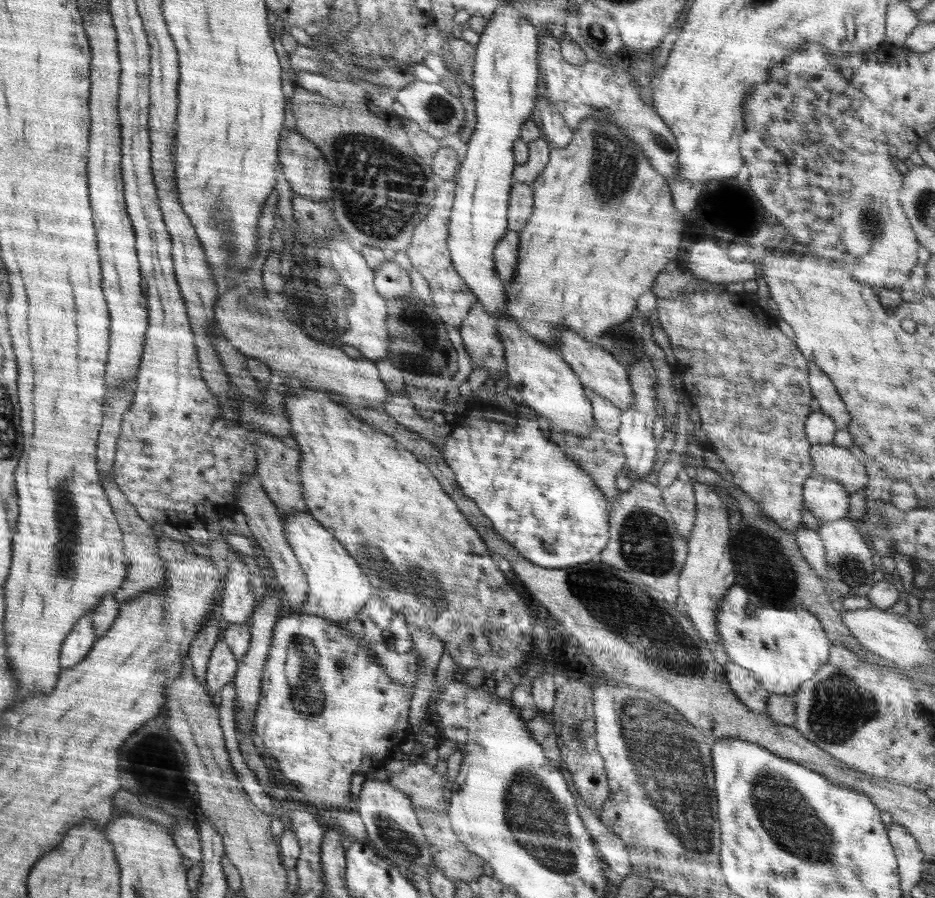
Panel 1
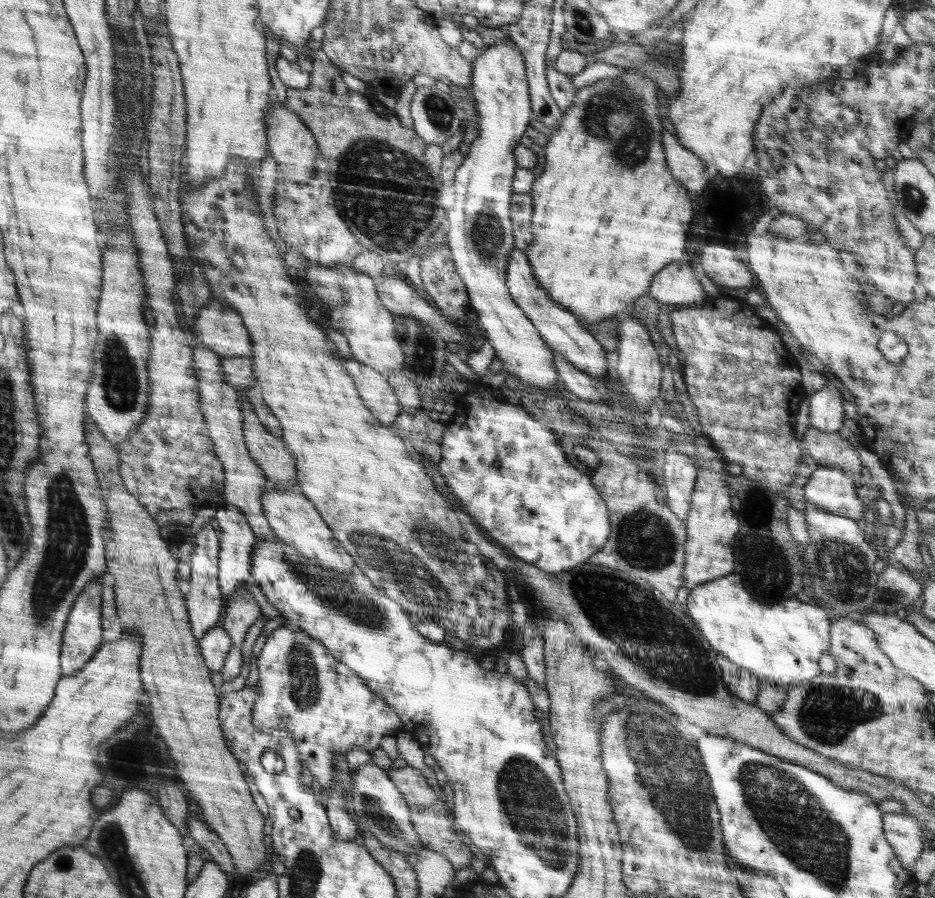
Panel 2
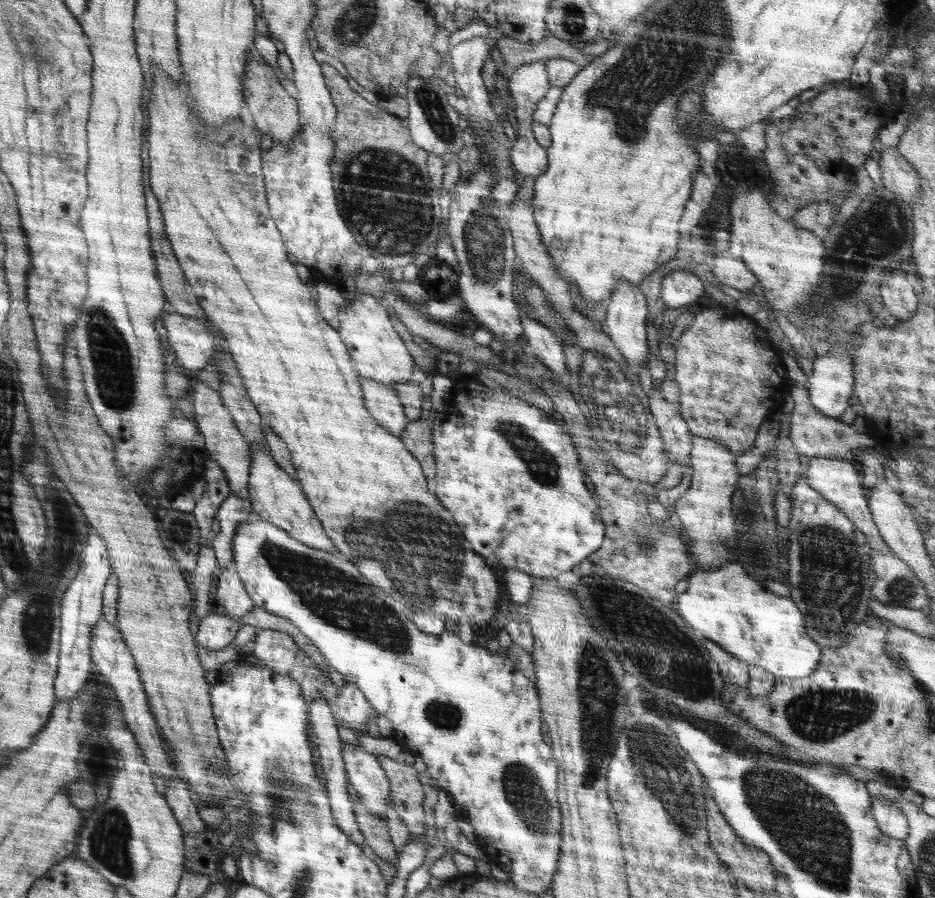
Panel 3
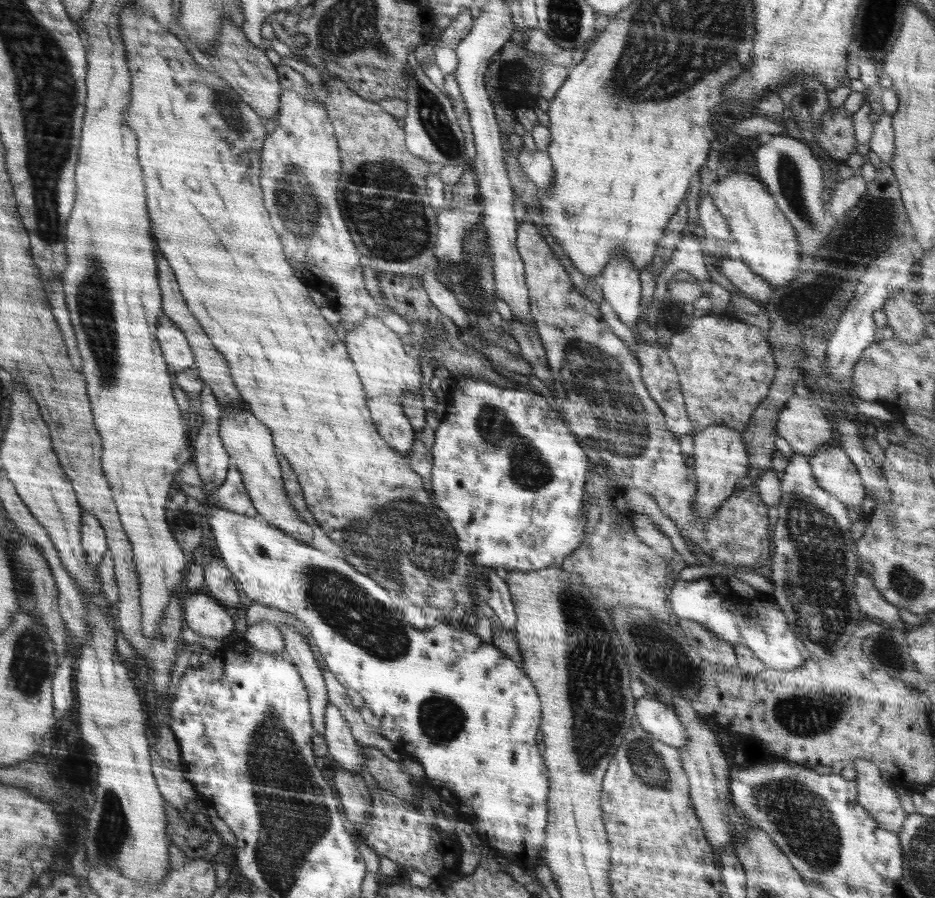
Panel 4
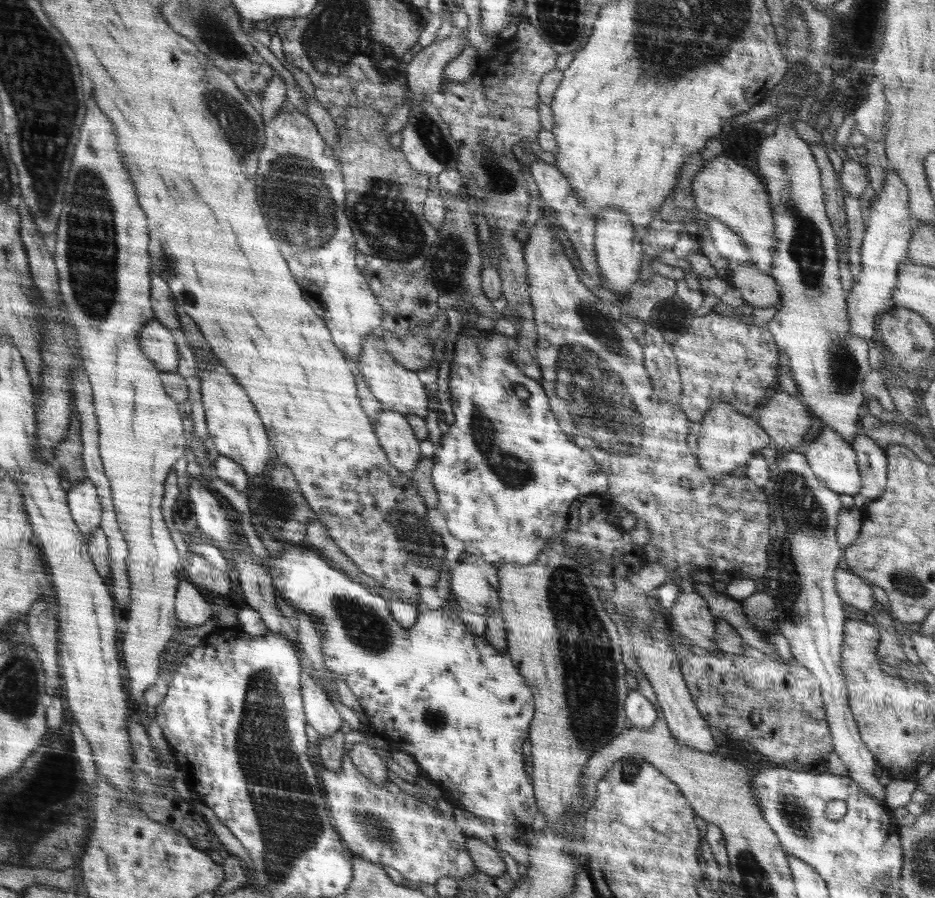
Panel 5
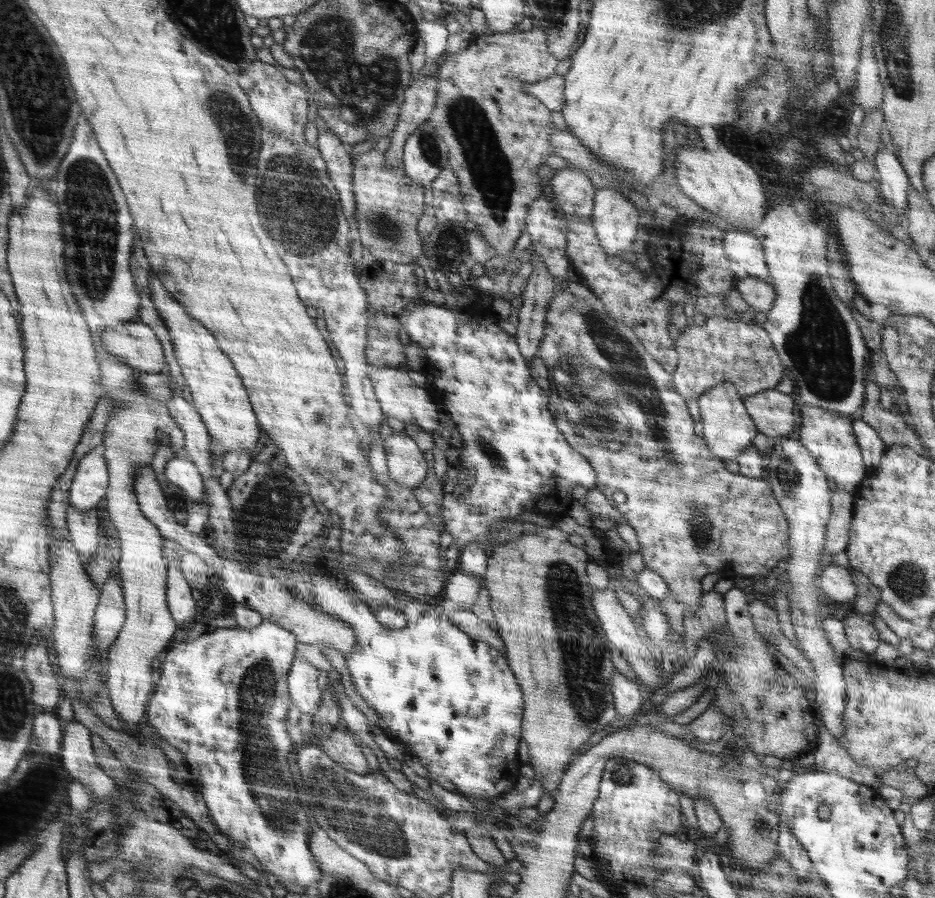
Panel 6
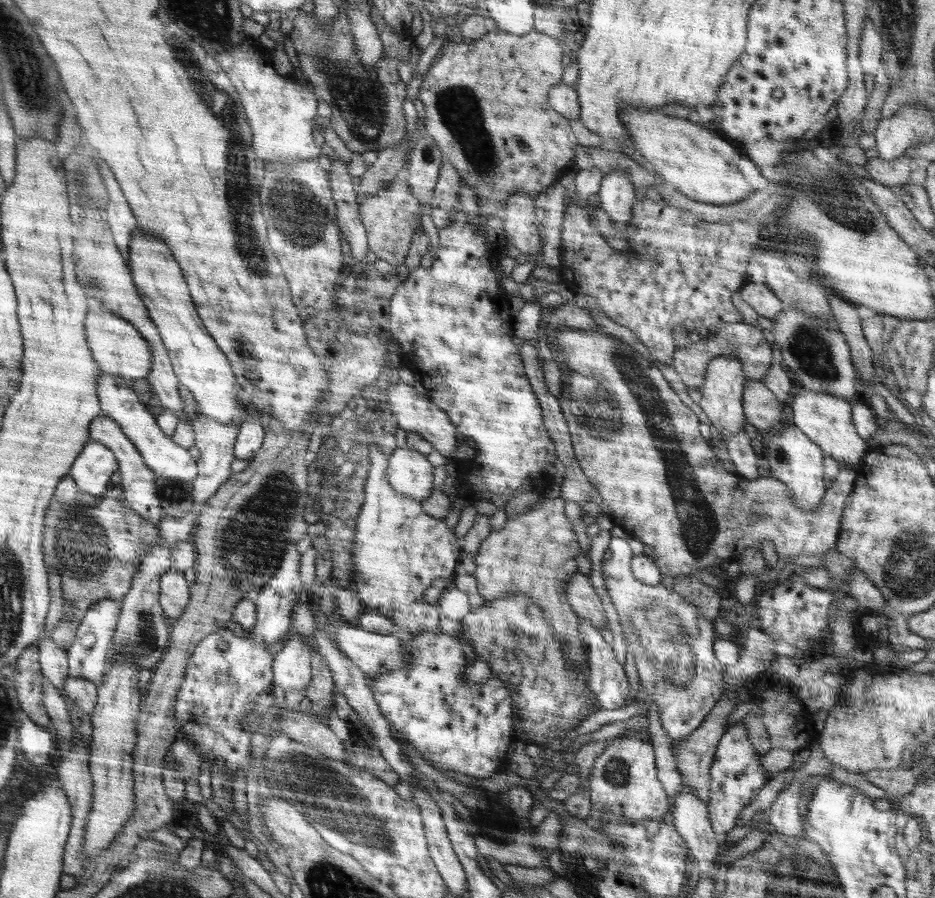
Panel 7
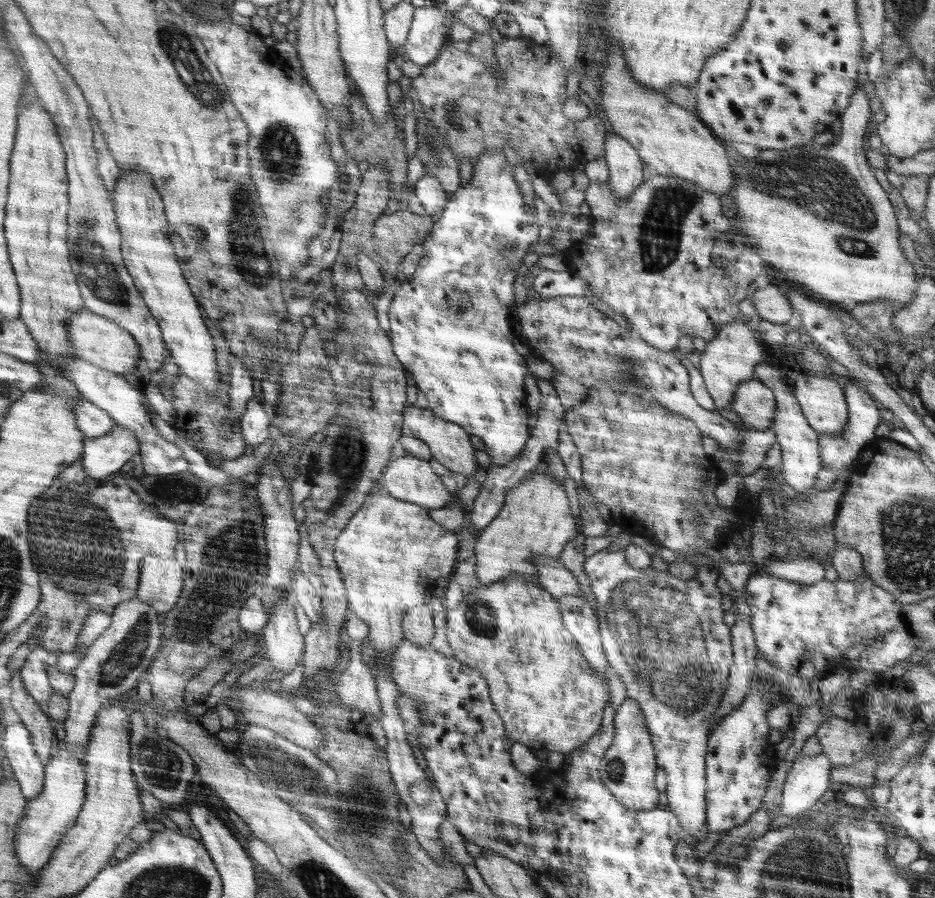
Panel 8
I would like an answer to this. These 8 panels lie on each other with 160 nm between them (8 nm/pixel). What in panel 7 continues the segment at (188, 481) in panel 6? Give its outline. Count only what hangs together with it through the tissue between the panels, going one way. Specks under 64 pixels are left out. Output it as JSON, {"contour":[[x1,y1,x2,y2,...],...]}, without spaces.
{"contour":[[103,374,99,378,98,395,101,401,101,411,120,425,121,431,134,444,146,466,154,471,158,477,193,482,198,474,197,462,192,459,188,449,177,446,173,442,173,437,162,432,152,416,151,408,145,405,135,394,136,391,128,388,127,382,119,376]]}

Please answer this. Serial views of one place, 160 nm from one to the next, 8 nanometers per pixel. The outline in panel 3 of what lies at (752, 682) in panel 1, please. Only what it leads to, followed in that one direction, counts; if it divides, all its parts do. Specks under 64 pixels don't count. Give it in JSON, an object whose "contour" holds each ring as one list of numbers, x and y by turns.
{"contour":[[706,637,702,640,702,644,708,650,708,654,712,656,712,660,715,660,716,664,718,664,724,683,732,683,734,686,747,688,747,682,749,681,748,664,738,660,729,652,726,652,719,644,708,640]]}

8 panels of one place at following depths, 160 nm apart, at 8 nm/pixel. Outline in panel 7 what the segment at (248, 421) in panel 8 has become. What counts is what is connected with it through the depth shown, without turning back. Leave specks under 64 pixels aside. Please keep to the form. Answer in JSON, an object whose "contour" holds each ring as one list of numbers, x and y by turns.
{"contour":[[250,413,247,418,239,424,239,431,234,448,235,458,240,460,251,460,262,447,265,428,260,423,258,413]]}

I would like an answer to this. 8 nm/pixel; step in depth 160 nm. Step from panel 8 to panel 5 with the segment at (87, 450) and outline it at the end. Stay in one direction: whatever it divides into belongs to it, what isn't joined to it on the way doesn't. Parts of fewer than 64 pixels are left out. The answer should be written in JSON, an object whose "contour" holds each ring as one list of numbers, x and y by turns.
{"contour":[[90,478,84,479,79,486,70,488,69,508,84,537,89,539,92,532,101,530,102,503,98,489]]}

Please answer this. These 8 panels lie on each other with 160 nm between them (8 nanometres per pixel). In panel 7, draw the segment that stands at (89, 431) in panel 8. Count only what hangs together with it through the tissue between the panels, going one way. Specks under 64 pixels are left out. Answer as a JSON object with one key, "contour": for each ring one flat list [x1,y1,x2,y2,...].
{"contour":[[99,415,93,420,90,426,90,441,99,441,100,444,104,444,107,448,112,450,112,453,115,454,115,457,120,463,122,480,120,485,124,491,123,496,125,502,132,510,139,513,140,516,158,526,160,516,162,516,163,513,163,509,158,504,156,493,155,482,158,476,146,466,144,459,140,453,138,453,134,444,132,444,130,439,121,431,120,425,108,416,103,417,102,415]]}

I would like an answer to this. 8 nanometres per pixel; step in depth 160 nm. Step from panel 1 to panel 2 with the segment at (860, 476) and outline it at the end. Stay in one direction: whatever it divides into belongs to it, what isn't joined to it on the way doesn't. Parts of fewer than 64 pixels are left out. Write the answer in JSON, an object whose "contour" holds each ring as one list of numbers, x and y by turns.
{"contour":[[809,425,801,441,817,465,841,468,852,480,859,482,861,458,848,439,840,437,838,432,822,432]]}

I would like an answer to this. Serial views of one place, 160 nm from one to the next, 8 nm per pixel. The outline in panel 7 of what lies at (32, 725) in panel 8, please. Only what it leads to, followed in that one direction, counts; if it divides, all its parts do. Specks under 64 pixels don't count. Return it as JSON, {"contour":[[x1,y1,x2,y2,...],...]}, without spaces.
{"contour":[[28,646,15,660,15,688,24,714,38,726,50,726,44,710,44,676,39,663,39,648]]}

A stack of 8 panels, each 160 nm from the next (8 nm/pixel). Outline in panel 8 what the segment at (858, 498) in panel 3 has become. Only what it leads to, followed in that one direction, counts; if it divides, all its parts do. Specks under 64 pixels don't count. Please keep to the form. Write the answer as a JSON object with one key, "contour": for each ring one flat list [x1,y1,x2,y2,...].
{"contour":[[805,371,794,384,793,397,818,434,841,435,848,422,842,382]]}

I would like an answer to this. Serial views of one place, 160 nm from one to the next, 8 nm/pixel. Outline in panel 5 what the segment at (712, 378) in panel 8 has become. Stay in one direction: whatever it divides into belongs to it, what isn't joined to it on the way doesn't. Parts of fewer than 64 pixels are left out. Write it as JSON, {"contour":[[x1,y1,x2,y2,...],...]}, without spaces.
{"contour":[[728,403,715,404,700,421,698,452,695,456,702,470,711,479,721,479,730,475,739,466,746,466,760,450,772,442,769,434,749,415,738,412]]}

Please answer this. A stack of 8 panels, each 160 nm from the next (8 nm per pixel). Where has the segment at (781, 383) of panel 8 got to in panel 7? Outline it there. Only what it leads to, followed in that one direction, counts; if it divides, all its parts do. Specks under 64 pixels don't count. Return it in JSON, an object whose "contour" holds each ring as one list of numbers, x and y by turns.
{"contour":[[794,423,784,424,784,429,772,438,766,453,766,459,770,463,770,476,781,480,785,487,788,487,793,503,801,511,813,511,823,501,827,490,822,464,824,458,820,448,812,443]]}

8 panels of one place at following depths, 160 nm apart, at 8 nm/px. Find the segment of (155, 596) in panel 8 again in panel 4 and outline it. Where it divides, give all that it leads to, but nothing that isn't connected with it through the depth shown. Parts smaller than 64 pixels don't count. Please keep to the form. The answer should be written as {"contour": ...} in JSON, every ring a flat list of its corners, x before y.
{"contour":[[187,591,186,617,188,628,202,637,223,639,234,631,234,620,226,607,212,596]]}

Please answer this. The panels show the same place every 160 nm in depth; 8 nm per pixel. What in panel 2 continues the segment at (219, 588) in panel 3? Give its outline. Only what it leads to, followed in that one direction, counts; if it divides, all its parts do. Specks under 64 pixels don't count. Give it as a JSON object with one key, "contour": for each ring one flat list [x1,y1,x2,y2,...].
{"contour":[[242,586,226,600,224,615,220,626,230,635,233,646,240,646,246,636,246,631,261,615,260,607,248,591,247,586]]}

